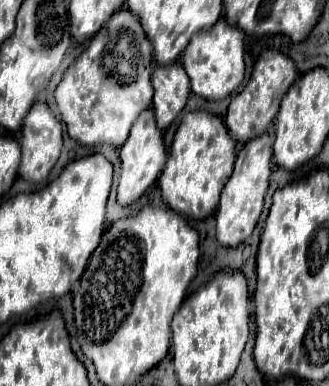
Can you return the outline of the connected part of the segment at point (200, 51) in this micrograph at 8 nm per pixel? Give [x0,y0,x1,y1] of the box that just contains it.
[183,18,245,100]

